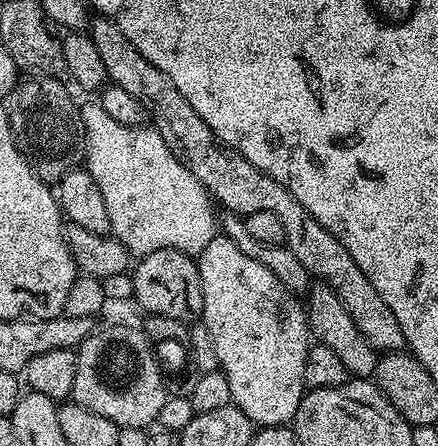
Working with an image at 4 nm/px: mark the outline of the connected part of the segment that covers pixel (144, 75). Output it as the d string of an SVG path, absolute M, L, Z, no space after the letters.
M101 16L91 17L88 33L92 44L96 44L96 52L100 52L100 60L104 60L107 79L113 85L132 92L132 96L136 96L136 100L144 104L153 129L157 130L164 144L168 144L172 156L176 156L176 160L184 163L188 172L192 172L192 176L200 180L211 199L223 211L239 216L252 212L275 214L284 228L286 249L292 252L292 256L296 256L296 260L300 260L300 264L304 264L306 271L317 281L326 282L332 292L340 296L340 304L348 308L352 324L360 328L368 344L372 344L372 348L379 352L401 351L406 346L406 337L392 308L388 308L388 304L380 300L380 292L376 292L376 288L368 284L368 276L364 276L360 264L352 260L348 248L344 248L344 244L340 244L340 240L336 240L332 232L325 230L308 212L308 208L304 208L304 204L300 204L300 200L296 200L296 196L288 192L288 188L272 180L272 176L260 172L260 168L244 160L244 156L217 141L208 124L204 124L204 120L196 116L188 100L184 100L184 96L176 92L176 84L172 84L172 80L168 80L168 76L160 72L160 68L140 56L140 48L136 48L136 44L132 44L132 40L128 40L128 36L120 32L115 22Z

